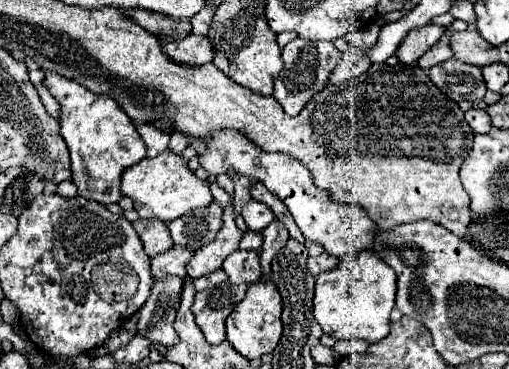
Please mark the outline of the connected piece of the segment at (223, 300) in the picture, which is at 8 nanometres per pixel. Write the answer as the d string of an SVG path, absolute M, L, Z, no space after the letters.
M223 282L215 288L195 294L191 310L209 344L221 344L225 340L225 320L239 300L243 300L245 292L247 284L233 286L231 282Z

